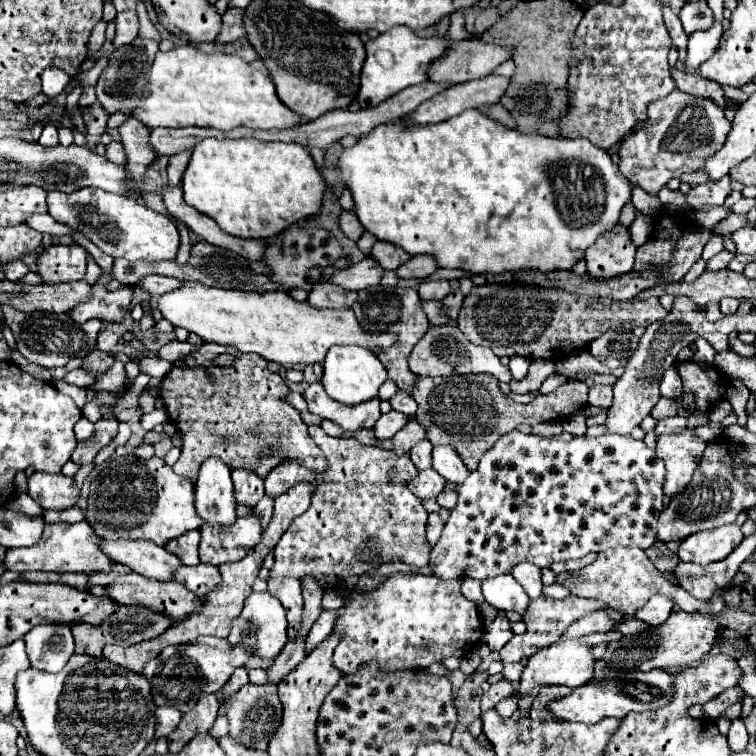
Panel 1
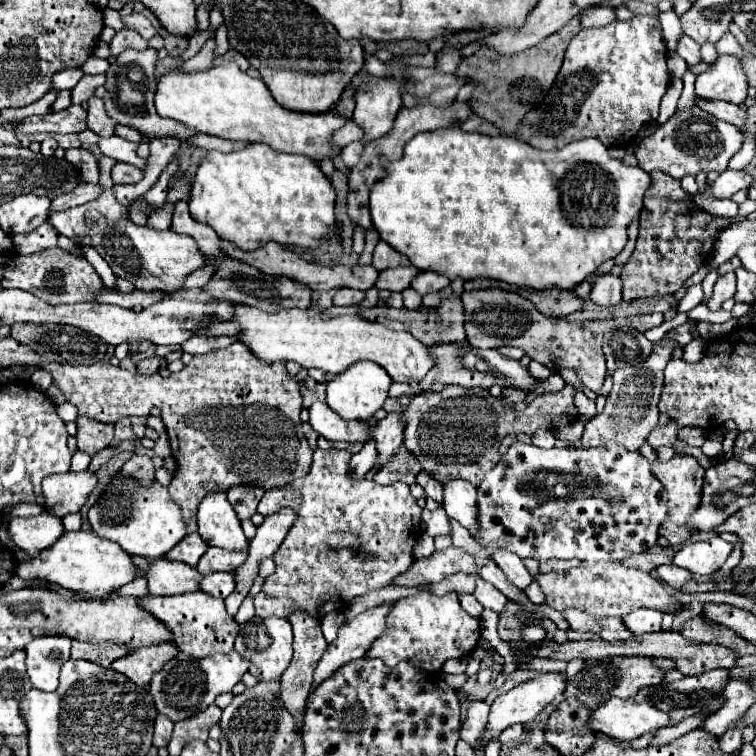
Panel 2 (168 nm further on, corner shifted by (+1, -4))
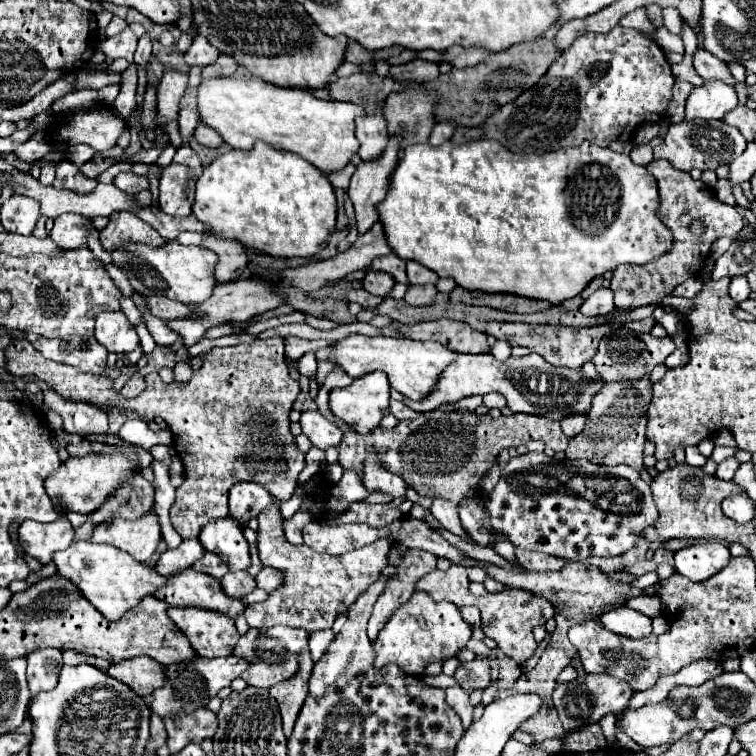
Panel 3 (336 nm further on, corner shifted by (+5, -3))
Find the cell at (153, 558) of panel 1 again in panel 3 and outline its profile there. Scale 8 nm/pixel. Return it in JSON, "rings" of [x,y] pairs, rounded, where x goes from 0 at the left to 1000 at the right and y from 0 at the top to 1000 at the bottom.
{"rings":[[[255,753],[221,763],[221,774],[213,776],[205,790],[226,803],[263,803],[295,811],[306,819],[327,806],[319,792],[308,792],[295,784],[290,766]]]}

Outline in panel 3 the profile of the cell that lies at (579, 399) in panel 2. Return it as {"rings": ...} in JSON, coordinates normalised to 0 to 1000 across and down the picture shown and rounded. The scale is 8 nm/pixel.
{"rings":[[[755,549],[755,552],[747,552],[745,557],[742,557],[742,567],[745,567],[745,573],[755,581],[755,578],[761,578],[769,567],[771,567],[771,562],[774,562],[774,549]]]}

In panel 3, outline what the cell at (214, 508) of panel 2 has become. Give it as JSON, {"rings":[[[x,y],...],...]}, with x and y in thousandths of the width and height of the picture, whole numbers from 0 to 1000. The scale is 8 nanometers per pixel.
{"rings":[[[303,684],[276,689],[266,700],[263,716],[271,729],[287,731],[306,755],[324,755],[332,747],[329,718],[324,716],[316,694]]]}

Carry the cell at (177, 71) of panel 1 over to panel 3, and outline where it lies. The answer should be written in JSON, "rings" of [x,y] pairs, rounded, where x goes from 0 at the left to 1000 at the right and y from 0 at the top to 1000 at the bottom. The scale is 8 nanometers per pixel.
{"rings":[[[284,102],[263,112],[261,126],[263,155],[279,165],[308,197],[332,197],[340,184],[364,197],[385,200],[414,216],[430,231],[451,226],[475,197],[470,181],[470,155],[483,152],[483,144],[467,136],[425,134],[403,118],[377,118],[356,112],[345,104],[306,104]]]}

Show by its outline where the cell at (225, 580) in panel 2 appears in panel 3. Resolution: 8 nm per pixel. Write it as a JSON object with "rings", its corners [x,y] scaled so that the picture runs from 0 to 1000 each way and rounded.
{"rings":[[[303,755],[292,766],[292,774],[303,790],[324,790],[327,784],[332,784],[340,776],[340,769],[327,755],[313,755],[313,758]]]}

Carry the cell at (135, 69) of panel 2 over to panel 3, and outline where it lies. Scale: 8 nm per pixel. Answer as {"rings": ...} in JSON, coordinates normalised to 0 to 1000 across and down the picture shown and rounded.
{"rings":[[[263,163],[263,165],[261,165],[261,171],[258,171],[258,184],[261,184],[263,189],[274,192],[274,194],[292,194],[292,192],[298,189],[282,168],[269,165],[269,163]]]}

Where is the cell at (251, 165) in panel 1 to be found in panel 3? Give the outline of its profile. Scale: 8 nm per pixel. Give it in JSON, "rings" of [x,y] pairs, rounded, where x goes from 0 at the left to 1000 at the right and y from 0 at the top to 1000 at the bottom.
{"rings":[[[340,187],[329,200],[306,197],[290,205],[279,218],[269,224],[269,231],[261,239],[255,284],[279,298],[287,313],[311,316],[324,327],[335,327],[361,340],[411,340],[419,337],[430,324],[435,311],[443,303],[446,287],[446,263],[440,245],[433,231],[425,229],[417,218],[406,216],[401,208],[361,197],[348,187]]]}

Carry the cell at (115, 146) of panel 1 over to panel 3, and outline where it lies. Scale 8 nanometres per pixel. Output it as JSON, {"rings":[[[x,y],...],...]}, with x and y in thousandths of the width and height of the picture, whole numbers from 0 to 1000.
{"rings":[[[157,229],[152,234],[152,245],[157,250],[165,250],[165,255],[184,255],[184,253],[192,253],[197,250],[197,239],[192,234],[184,234],[179,229]]]}

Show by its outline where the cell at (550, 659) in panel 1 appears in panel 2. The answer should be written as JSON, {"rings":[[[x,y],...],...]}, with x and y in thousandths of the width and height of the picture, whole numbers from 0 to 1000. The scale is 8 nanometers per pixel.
{"rings":[[[716,889],[708,897],[702,897],[697,902],[689,902],[679,913],[657,921],[652,926],[649,942],[647,942],[647,971],[644,971],[644,979],[660,974],[668,963],[673,963],[679,958],[697,958],[697,955],[702,955],[718,939],[718,934],[724,934],[726,929],[734,926],[734,921],[747,915],[750,905],[753,902],[750,902],[747,889]]]}

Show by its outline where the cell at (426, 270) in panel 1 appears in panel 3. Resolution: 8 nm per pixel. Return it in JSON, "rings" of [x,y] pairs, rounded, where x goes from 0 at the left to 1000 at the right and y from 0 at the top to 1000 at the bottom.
{"rings":[[[485,358],[483,369],[480,369],[480,382],[491,390],[512,393],[515,385],[520,382],[520,377],[522,377],[520,366],[515,366],[512,361],[504,361],[504,358]]]}

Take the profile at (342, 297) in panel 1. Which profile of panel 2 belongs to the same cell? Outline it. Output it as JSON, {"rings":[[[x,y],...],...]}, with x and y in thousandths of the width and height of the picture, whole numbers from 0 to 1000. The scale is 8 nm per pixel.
{"rings":[[[451,381],[446,384],[446,392],[440,394],[440,405],[467,405],[467,402],[475,402],[480,394],[483,394],[483,386],[478,384]]]}

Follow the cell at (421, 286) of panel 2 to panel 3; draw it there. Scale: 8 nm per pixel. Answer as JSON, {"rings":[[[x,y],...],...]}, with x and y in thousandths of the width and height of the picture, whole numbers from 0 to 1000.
{"rings":[[[538,345],[538,366],[541,374],[546,377],[565,377],[565,374],[578,374],[578,361],[573,361],[565,353],[557,353],[552,345]]]}

